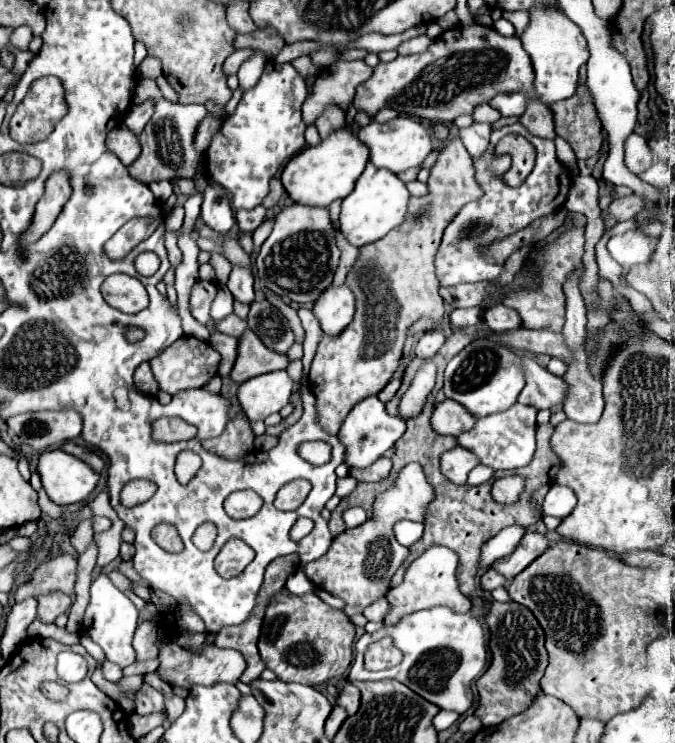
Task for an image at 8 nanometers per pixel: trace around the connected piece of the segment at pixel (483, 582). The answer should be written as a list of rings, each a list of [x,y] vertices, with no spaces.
[[[492,568],[486,570],[482,574],[482,578],[480,578],[480,588],[486,590],[486,592],[490,592],[490,590],[494,590],[498,586],[504,586],[504,584],[506,584],[506,578],[502,574],[498,574],[496,570],[492,570]]]

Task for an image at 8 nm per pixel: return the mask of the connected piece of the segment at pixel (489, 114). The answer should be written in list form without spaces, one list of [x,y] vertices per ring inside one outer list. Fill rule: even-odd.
[[[480,104],[472,112],[472,118],[476,122],[496,122],[496,120],[500,120],[500,114],[496,114],[496,110],[490,104]]]

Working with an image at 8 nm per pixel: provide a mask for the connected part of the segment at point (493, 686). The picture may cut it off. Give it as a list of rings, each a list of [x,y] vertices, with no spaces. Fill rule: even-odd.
[[[492,602],[486,614],[490,628],[490,652],[492,660],[486,672],[478,678],[476,688],[480,694],[476,716],[484,726],[498,726],[504,720],[530,708],[532,700],[540,692],[540,678],[548,666],[548,654],[544,648],[544,630],[534,614],[518,602]]]

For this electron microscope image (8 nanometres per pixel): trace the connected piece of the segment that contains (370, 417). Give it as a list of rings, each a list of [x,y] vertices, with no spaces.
[[[370,396],[362,402],[358,402],[350,414],[346,416],[346,420],[342,422],[340,426],[340,432],[338,432],[338,438],[340,442],[344,442],[344,448],[346,448],[346,454],[344,454],[344,464],[348,468],[366,468],[370,466],[372,462],[376,462],[380,456],[384,456],[384,452],[388,448],[394,446],[394,442],[404,434],[406,430],[406,424],[402,418],[392,418],[384,404],[378,400],[378,396]]]

